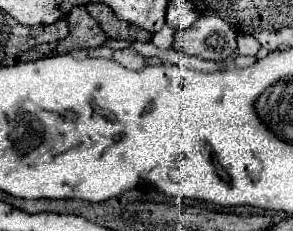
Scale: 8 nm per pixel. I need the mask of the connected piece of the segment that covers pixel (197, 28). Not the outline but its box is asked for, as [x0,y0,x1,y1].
[174,16,236,60]

